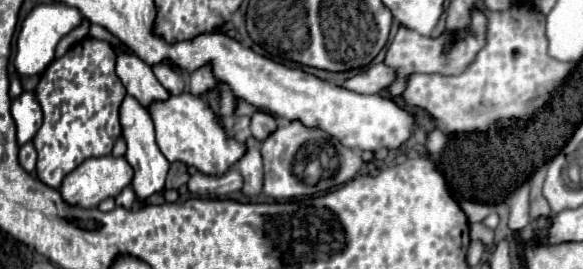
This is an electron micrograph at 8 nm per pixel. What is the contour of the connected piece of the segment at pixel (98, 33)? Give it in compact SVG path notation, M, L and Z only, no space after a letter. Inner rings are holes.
M93 23L93 25L89 27L89 35L91 35L93 39L101 39L101 41L105 39L105 41L109 41L109 43L113 43L113 45L119 45L123 51L131 53L131 51L129 51L129 49L127 49L127 47L125 47L121 41L113 39L113 35L109 35L109 31L105 31L105 27L99 27L99 25L95 25L95 23Z

